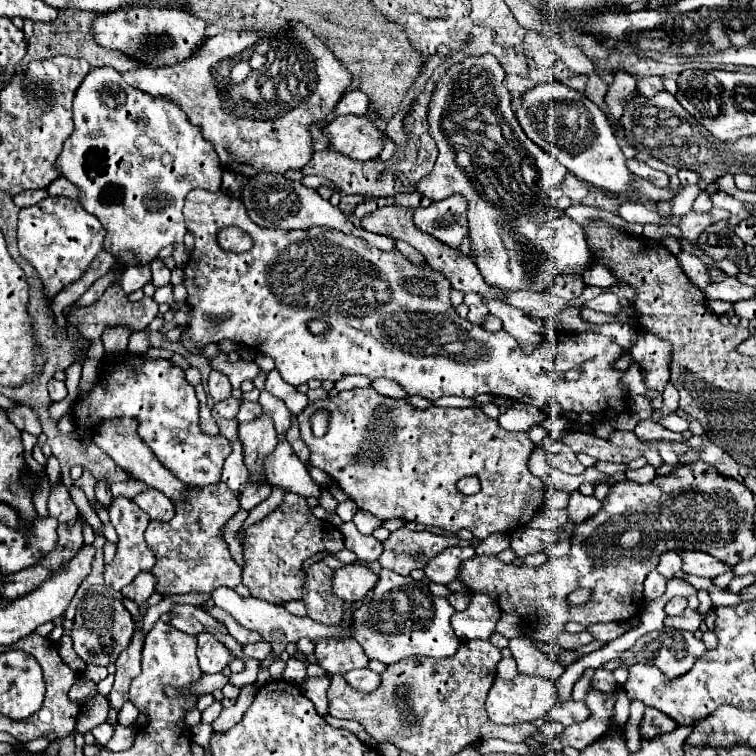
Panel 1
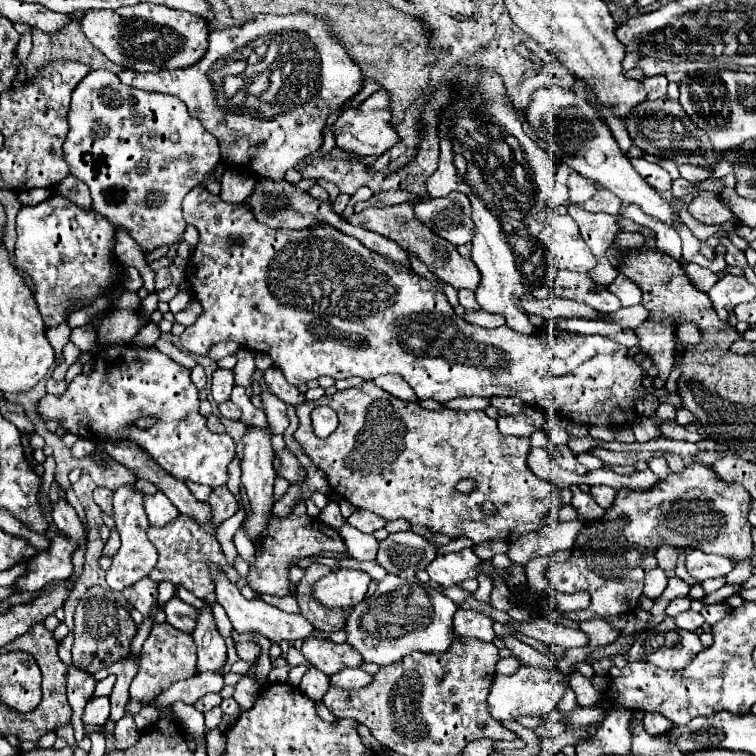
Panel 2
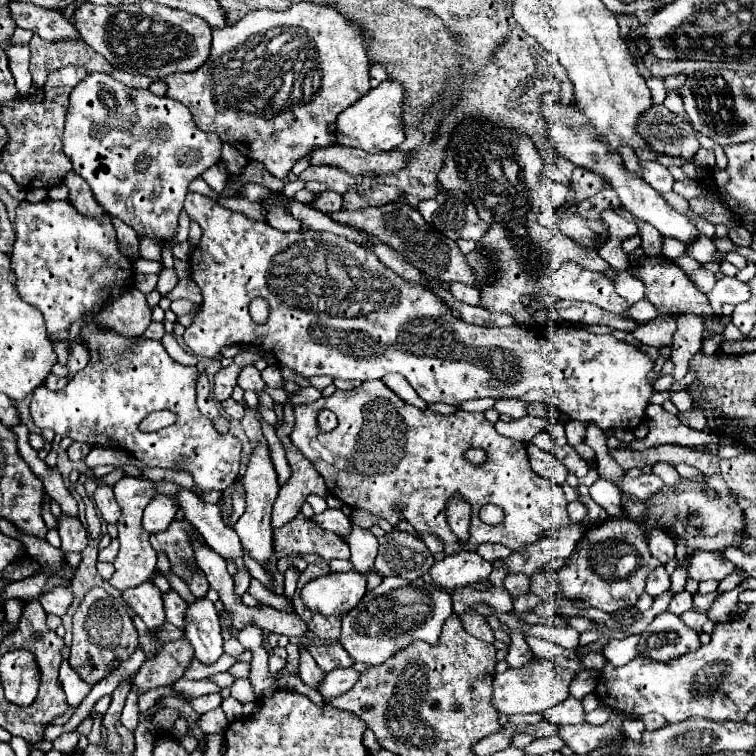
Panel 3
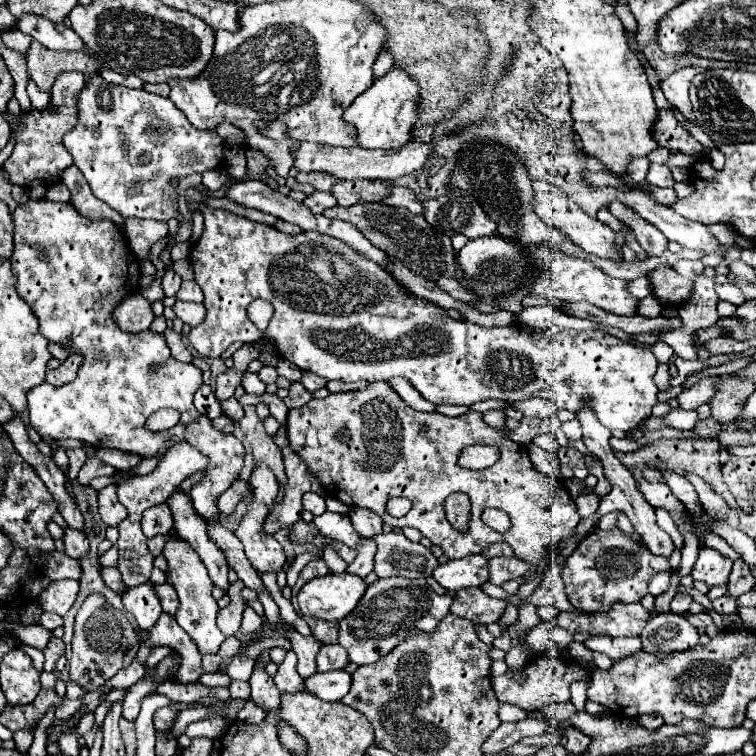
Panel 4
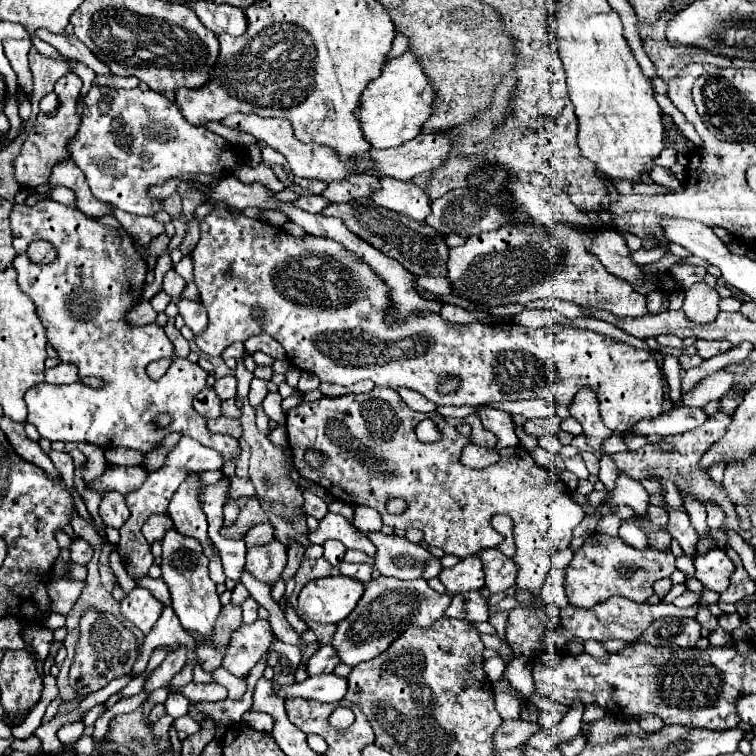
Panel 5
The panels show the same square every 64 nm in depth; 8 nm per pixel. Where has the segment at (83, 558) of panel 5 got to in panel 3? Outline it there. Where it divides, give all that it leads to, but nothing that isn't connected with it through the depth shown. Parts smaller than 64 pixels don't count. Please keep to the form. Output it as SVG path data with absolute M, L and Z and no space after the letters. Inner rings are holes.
M62 514L58 520L58 534L62 538L62 552L82 552L88 546L88 532L78 518L68 518Z

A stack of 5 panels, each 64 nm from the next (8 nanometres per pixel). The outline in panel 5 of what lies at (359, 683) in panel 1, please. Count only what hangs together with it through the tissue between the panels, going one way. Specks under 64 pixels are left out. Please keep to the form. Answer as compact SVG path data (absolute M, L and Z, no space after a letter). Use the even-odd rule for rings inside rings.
M336 674L310 676L302 684L292 684L292 686L282 686L278 682L272 682L272 694L282 700L304 696L322 702L340 702L346 696L346 688L348 688L348 680Z

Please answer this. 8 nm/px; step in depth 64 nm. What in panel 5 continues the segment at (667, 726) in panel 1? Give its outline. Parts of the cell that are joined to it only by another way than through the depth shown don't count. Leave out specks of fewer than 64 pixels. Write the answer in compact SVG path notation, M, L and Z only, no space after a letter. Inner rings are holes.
M652 714L640 716L640 718L638 718L638 724L640 724L640 728L644 728L646 732L658 732L658 730L664 726L664 722L662 722L658 716L652 716Z

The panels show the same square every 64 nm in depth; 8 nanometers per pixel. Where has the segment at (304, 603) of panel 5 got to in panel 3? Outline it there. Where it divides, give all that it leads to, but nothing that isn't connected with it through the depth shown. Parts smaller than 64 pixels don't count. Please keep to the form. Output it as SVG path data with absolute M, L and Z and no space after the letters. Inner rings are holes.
M330 572L322 578L308 582L300 596L310 612L324 616L344 616L366 594L366 576L358 572L336 574Z

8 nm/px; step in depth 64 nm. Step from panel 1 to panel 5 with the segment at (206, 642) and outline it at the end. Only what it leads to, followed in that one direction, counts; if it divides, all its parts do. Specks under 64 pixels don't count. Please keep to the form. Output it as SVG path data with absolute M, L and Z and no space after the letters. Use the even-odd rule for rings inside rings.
M170 528L166 532L166 538L162 540L160 568L162 568L162 580L168 584L168 590L172 596L172 608L176 616L180 618L180 624L186 630L212 636L212 628L222 604L216 594L216 584L208 576L208 556L202 552L202 544L192 536L186 536L178 532L176 528Z

